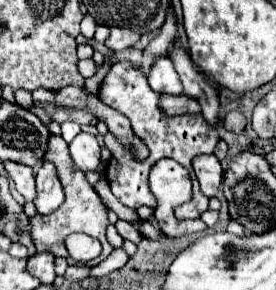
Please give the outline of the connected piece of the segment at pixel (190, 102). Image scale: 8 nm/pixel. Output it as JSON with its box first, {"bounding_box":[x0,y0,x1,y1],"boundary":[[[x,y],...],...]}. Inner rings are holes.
{"bounding_box":[160,94,200,116],"boundary":[[[162,94],[160,106],[170,116],[174,116],[174,114],[198,114],[200,112],[200,102],[196,98],[188,98],[186,94],[184,96]]]}

